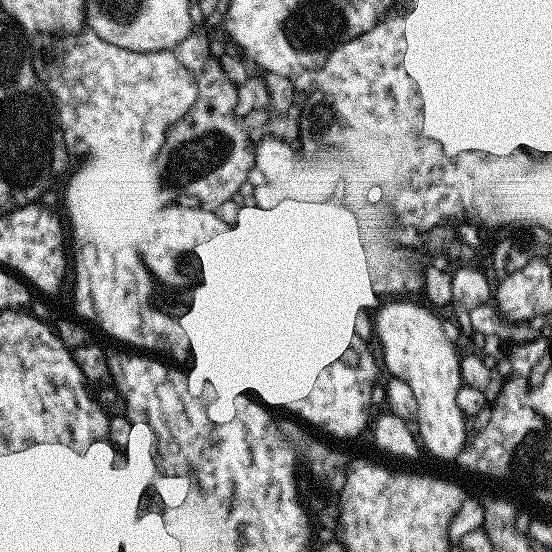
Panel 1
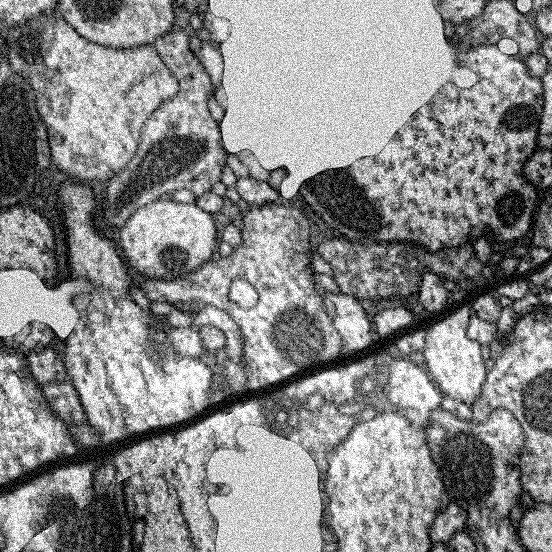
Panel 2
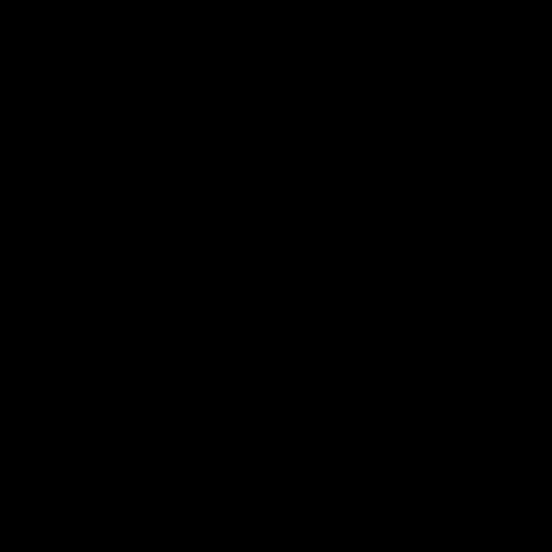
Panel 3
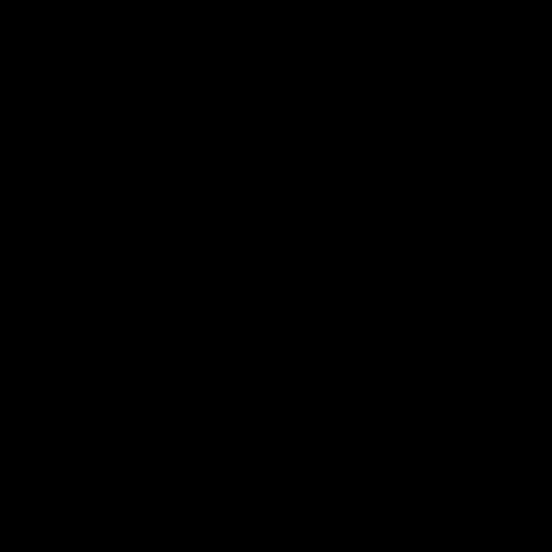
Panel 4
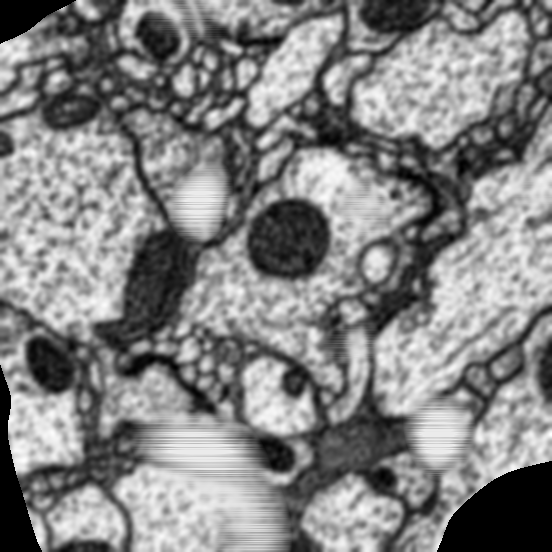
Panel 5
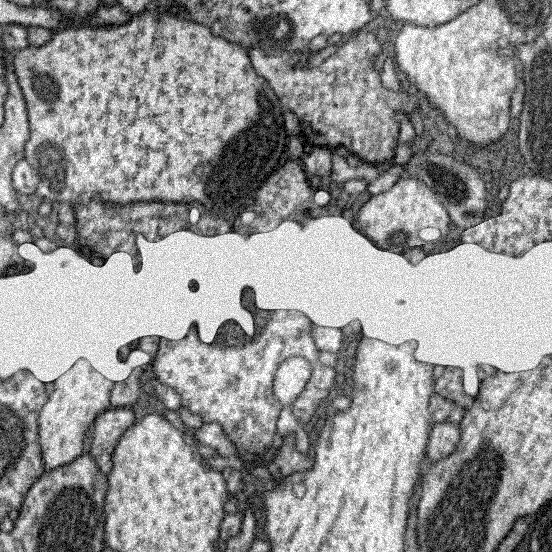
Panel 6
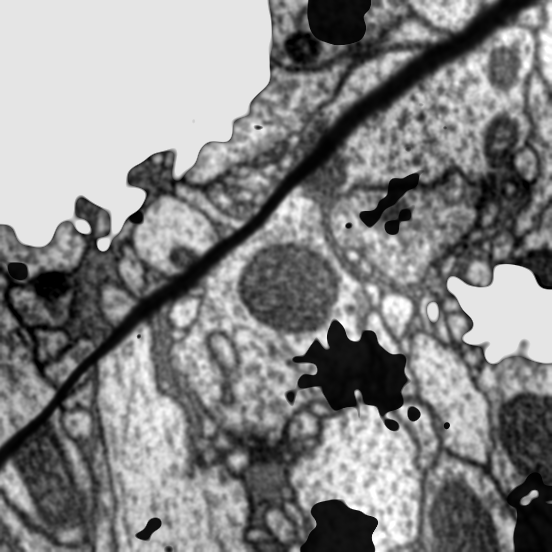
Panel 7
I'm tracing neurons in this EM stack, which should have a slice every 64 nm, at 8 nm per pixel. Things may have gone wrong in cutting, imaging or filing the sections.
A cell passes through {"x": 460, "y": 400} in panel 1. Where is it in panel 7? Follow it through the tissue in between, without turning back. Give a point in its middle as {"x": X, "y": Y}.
{"x": 459, "y": 325}

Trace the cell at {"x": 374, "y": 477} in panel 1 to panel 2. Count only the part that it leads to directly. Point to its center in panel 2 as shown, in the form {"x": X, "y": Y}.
{"x": 384, "y": 488}

